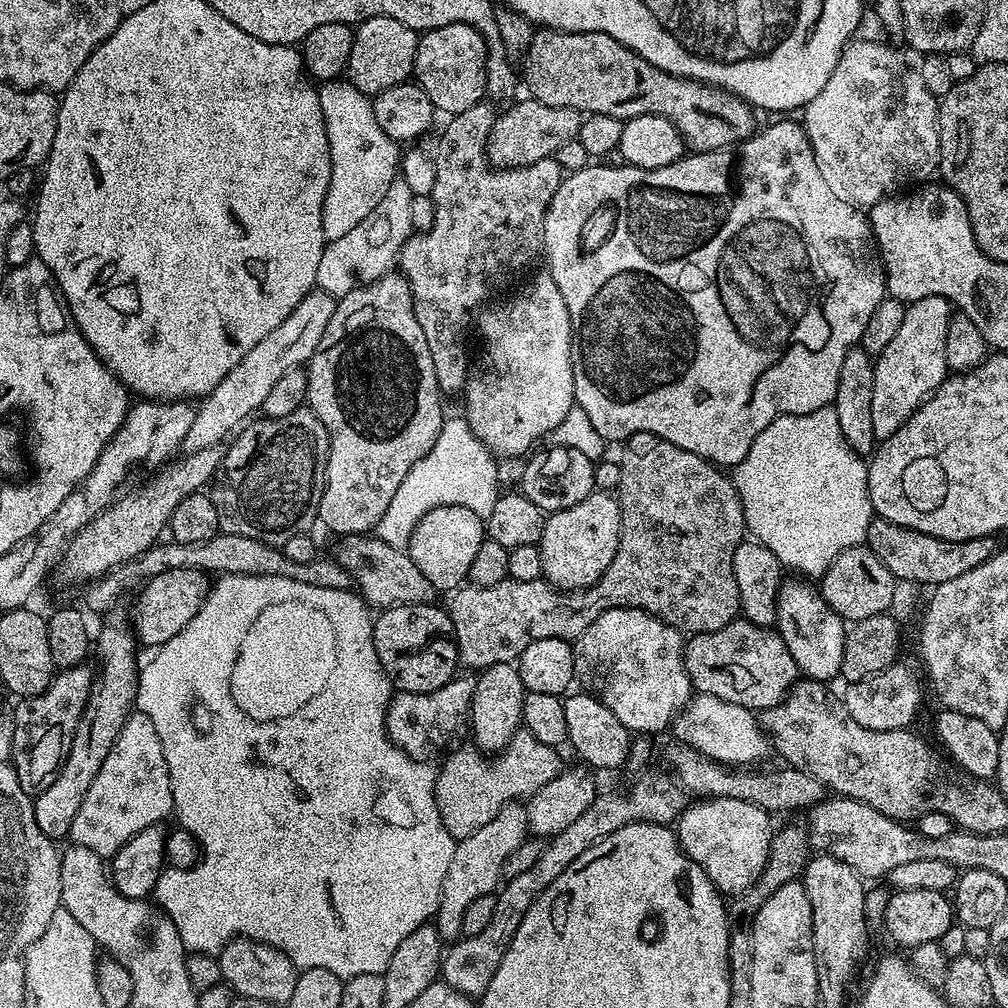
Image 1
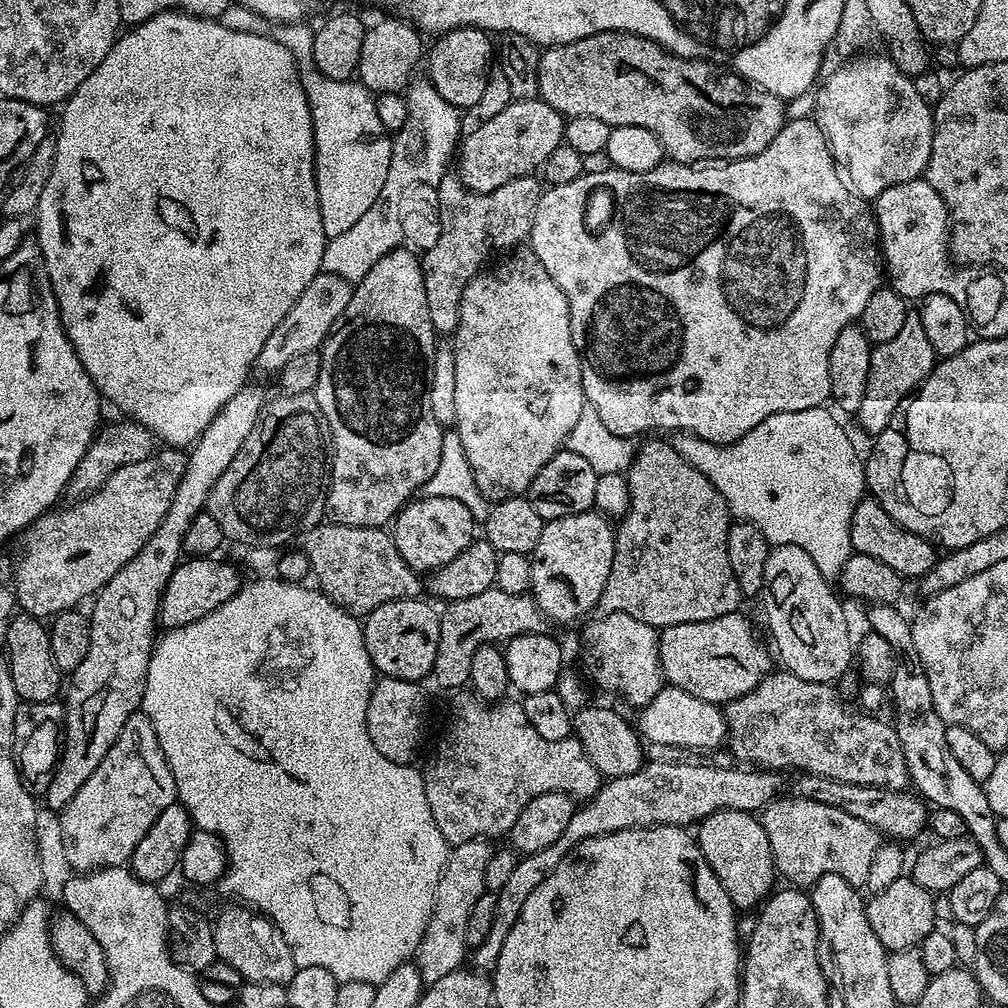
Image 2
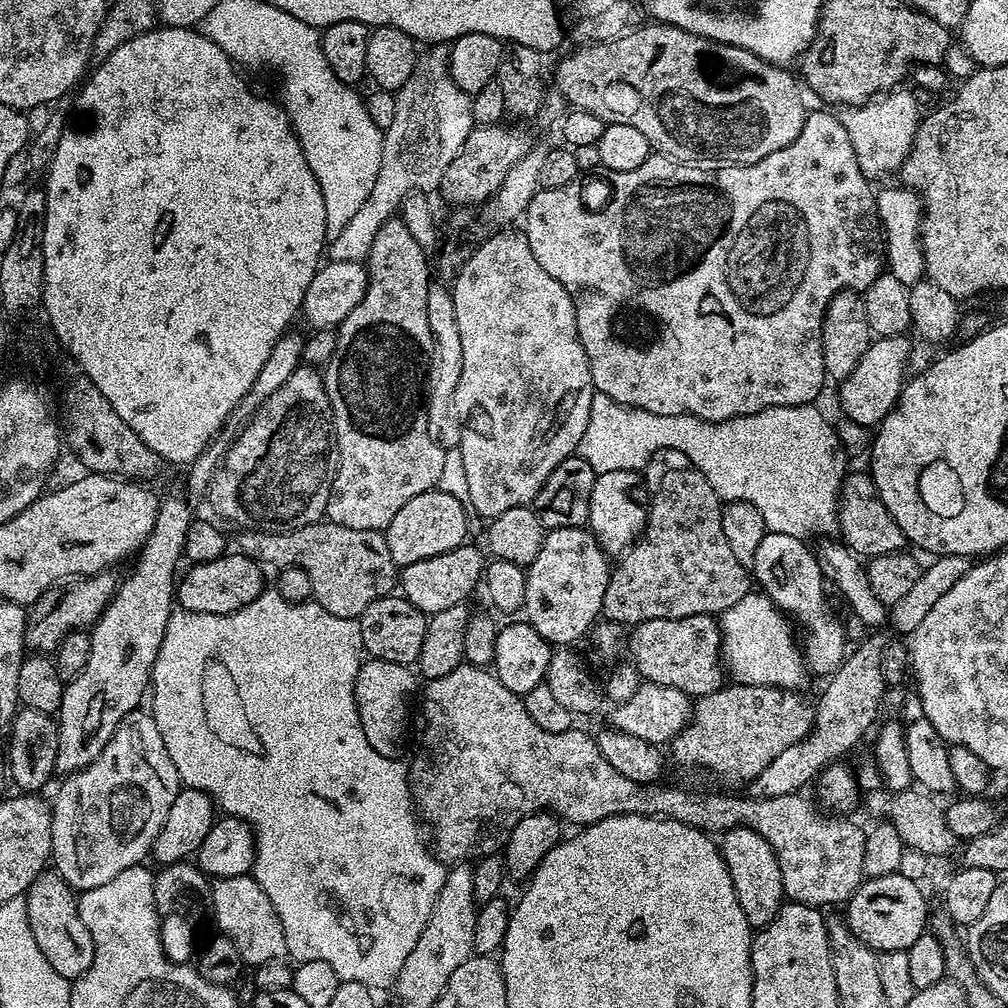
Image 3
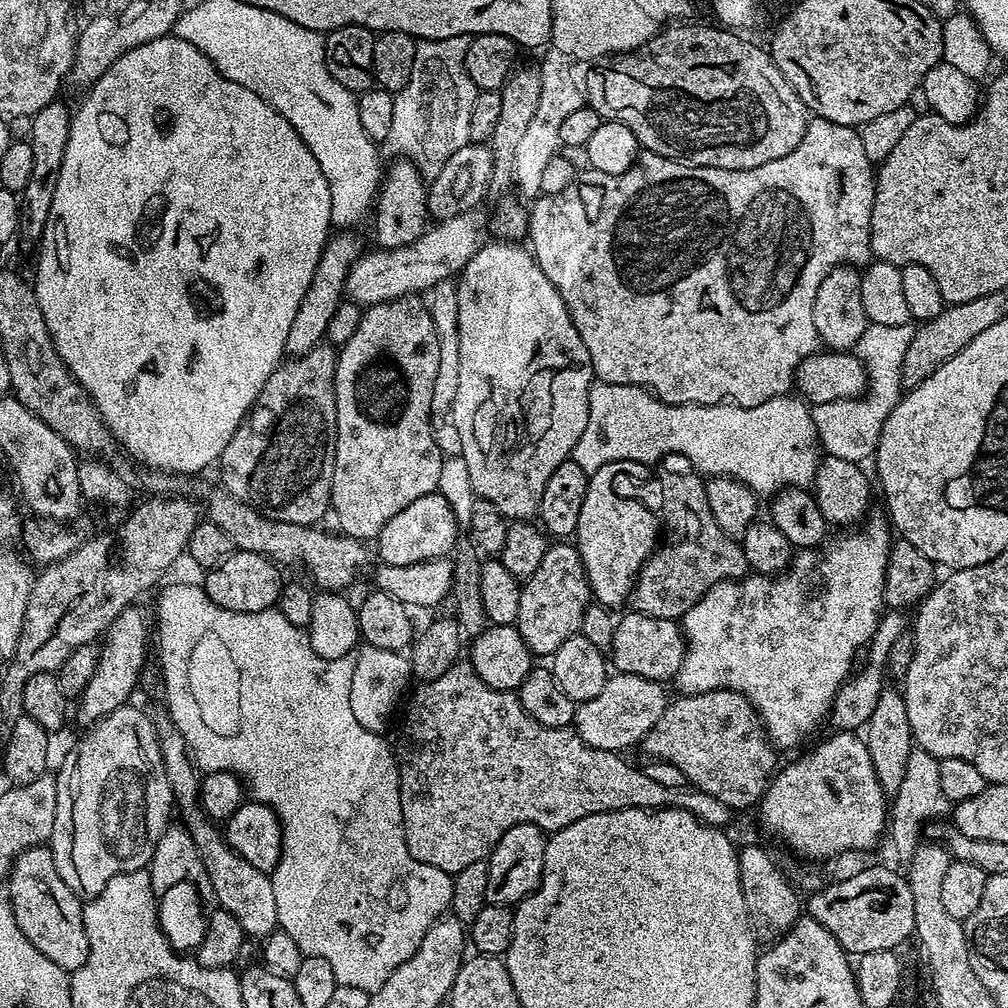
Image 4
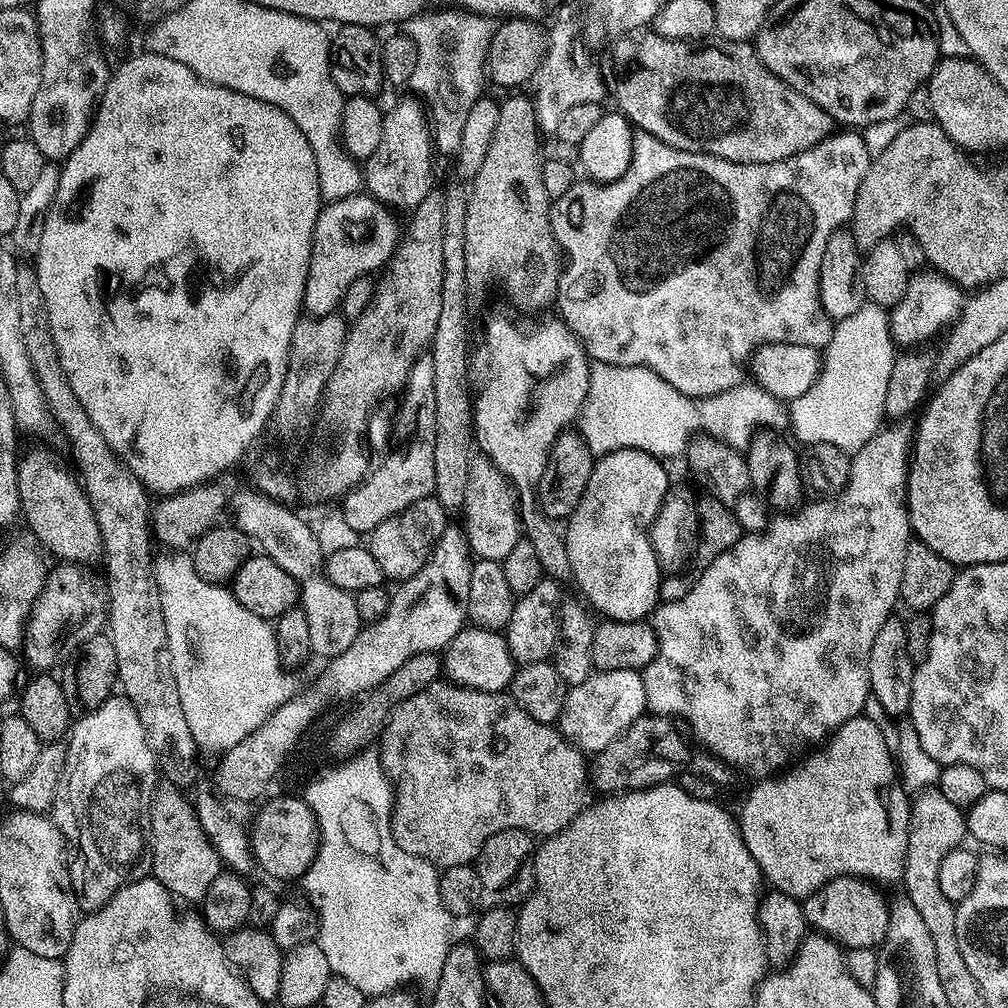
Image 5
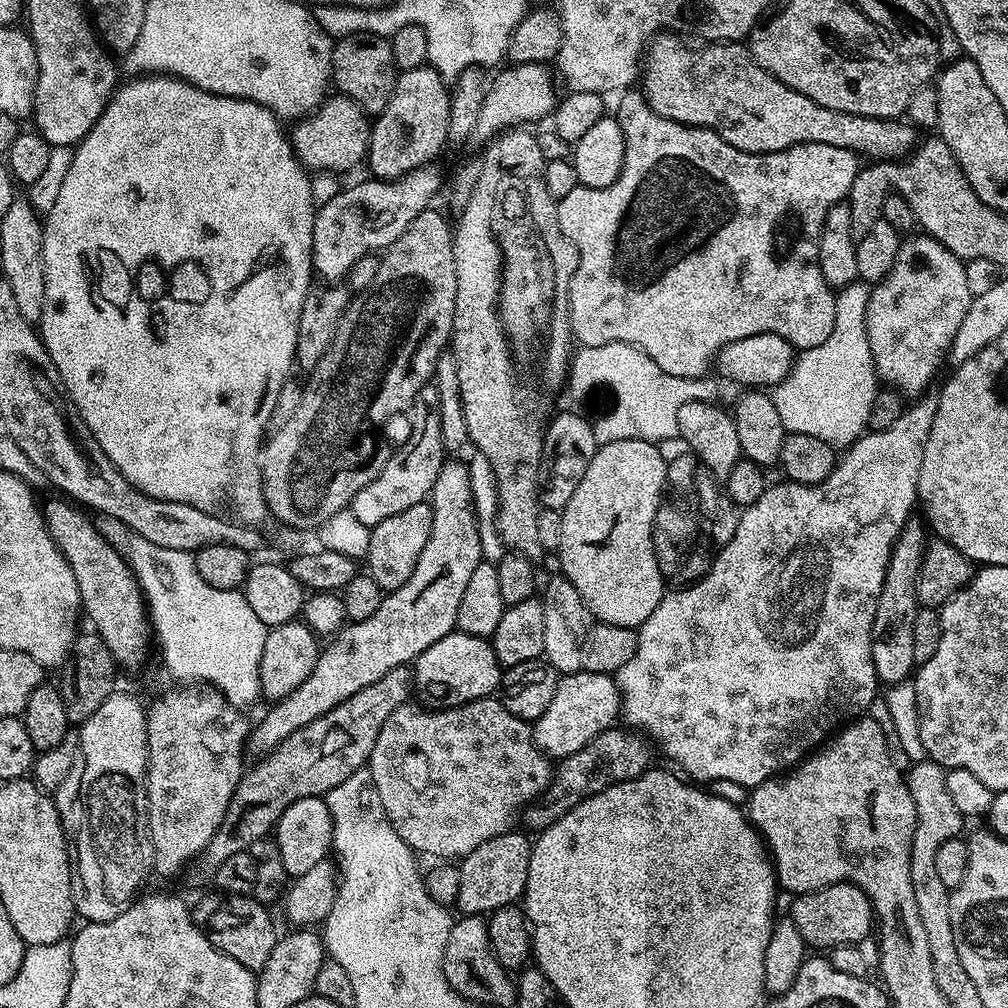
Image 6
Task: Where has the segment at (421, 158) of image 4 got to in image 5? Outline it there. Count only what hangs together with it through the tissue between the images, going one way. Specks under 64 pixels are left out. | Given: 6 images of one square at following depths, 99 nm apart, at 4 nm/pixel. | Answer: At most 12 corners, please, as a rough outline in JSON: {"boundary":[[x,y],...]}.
{"boundary":[[461,9],[405,20],[433,145],[455,153],[496,26]]}

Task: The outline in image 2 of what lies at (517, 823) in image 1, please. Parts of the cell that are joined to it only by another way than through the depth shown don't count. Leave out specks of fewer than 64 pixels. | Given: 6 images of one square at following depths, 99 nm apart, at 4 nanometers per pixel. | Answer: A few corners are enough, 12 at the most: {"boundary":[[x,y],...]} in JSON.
{"boundary":[[462,842],[438,878],[414,953],[425,985],[465,963],[466,918],[493,845]]}

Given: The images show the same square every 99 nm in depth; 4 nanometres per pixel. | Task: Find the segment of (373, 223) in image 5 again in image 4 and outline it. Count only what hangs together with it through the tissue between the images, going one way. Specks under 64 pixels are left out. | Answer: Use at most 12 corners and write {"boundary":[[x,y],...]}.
{"boundary":[[353,232],[325,244],[284,350],[304,356],[327,337],[348,271],[362,252]]}

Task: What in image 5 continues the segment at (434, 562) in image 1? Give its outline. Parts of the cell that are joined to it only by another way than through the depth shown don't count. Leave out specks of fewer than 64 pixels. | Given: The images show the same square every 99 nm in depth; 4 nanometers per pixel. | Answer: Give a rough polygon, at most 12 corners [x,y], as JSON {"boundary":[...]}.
{"boundary":[[435,495],[386,518],[366,546],[389,581],[430,558],[449,513]]}

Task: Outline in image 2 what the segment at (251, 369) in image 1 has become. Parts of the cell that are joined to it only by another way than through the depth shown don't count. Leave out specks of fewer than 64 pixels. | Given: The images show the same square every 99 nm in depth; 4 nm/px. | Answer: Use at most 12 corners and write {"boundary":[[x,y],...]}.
{"boundary":[[323,270],[266,338],[255,367],[276,374],[317,351],[350,306],[352,282]]}

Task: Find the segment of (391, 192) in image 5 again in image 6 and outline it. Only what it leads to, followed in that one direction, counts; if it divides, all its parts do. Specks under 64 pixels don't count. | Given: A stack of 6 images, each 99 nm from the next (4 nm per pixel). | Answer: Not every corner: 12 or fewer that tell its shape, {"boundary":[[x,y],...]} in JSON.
{"boundary":[[405,68],[370,128],[376,178],[425,165],[448,140],[451,95]]}

